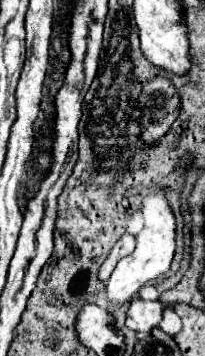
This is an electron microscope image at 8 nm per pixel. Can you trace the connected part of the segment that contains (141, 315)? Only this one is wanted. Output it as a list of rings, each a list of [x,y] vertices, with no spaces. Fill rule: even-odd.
[[[132,300],[130,308],[128,308],[128,318],[126,318],[126,326],[134,332],[150,332],[152,328],[156,328],[162,320],[162,312],[164,306],[162,302],[146,302],[146,300]]]

